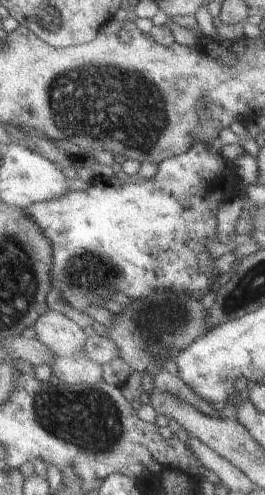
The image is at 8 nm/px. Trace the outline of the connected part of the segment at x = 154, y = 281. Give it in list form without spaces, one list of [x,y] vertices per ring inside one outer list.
[[[196,139],[191,147],[183,153],[171,156],[164,159],[162,162],[157,163],[157,172],[149,178],[149,180],[141,180],[141,182],[126,182],[122,175],[117,175],[113,178],[101,177],[95,178],[89,182],[87,188],[83,190],[68,191],[53,200],[45,200],[45,202],[35,202],[25,208],[25,214],[29,216],[35,225],[42,231],[42,234],[48,239],[51,246],[52,262],[50,269],[51,285],[59,290],[63,300],[67,302],[73,309],[82,312],[81,309],[89,304],[96,304],[103,307],[104,302],[108,299],[113,292],[123,292],[129,298],[133,296],[143,296],[143,298],[150,294],[154,289],[171,289],[172,291],[185,291],[192,298],[201,299],[210,289],[212,284],[216,281],[220,274],[215,268],[215,259],[211,258],[206,253],[207,245],[209,242],[218,242],[218,234],[216,232],[217,226],[217,211],[218,206],[222,204],[217,191],[217,175],[221,170],[232,166],[231,162],[225,160],[220,152],[211,150],[210,142],[205,143]]]

